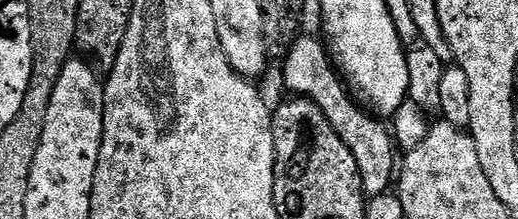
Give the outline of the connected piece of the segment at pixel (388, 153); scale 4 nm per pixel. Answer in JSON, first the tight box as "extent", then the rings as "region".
{"extent":[282,36,397,196],"region":[[[300,36],[295,39],[282,62],[283,82],[291,89],[290,93],[295,96],[306,96],[315,102],[317,108],[321,108],[321,112],[329,120],[329,124],[333,124],[333,128],[341,136],[349,152],[353,152],[353,160],[357,160],[357,168],[363,181],[364,195],[376,196],[388,193],[397,174],[396,143],[388,129],[383,128],[382,121],[376,120],[357,105],[348,87],[341,81],[328,55],[326,45],[318,37]]]}

